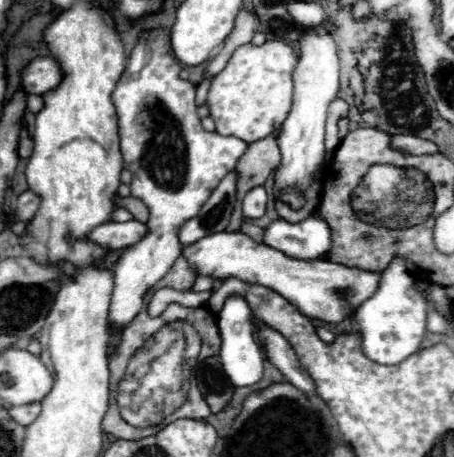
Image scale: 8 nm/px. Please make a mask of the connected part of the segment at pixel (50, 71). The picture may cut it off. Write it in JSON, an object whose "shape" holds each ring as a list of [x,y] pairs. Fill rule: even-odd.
{"shape":[[[53,57],[33,59],[25,67],[23,77],[21,77],[25,91],[35,93],[35,95],[45,95],[47,91],[53,91],[55,87],[59,87],[61,81],[63,81],[63,71],[61,71],[61,65],[57,63],[57,59],[53,59]]]}

